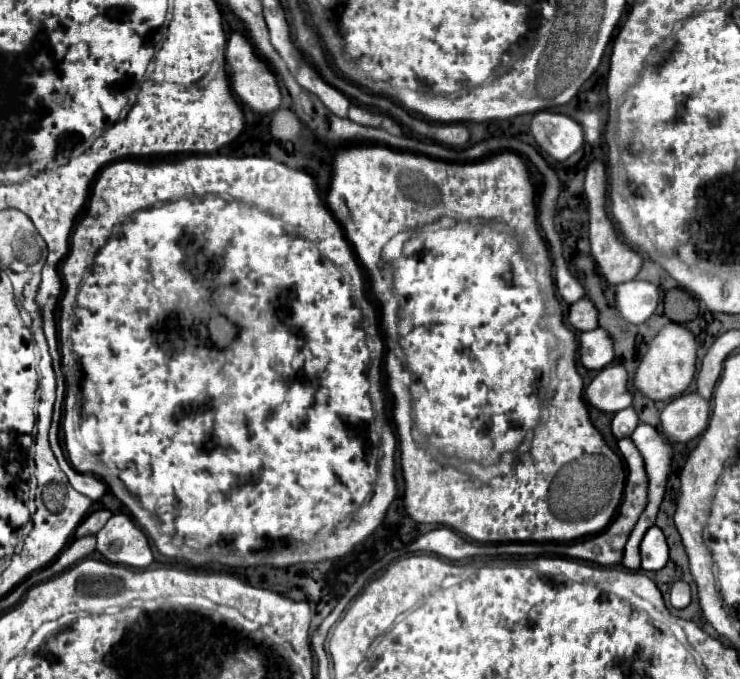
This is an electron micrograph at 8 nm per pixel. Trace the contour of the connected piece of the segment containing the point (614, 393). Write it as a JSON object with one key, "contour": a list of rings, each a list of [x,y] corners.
{"contour":[[[621,364],[605,366],[593,382],[585,388],[583,398],[589,406],[605,414],[615,414],[631,406],[631,392],[627,390],[627,370]]]}

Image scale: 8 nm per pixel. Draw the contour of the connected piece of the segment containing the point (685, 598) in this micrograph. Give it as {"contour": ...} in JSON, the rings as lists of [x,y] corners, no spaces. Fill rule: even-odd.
{"contour":[[[675,582],[669,590],[669,600],[673,608],[685,608],[691,600],[691,590],[687,582]]]}

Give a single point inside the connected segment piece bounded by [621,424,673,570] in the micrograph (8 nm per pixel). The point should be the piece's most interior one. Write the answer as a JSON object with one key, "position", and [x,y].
{"position":[656,452]}

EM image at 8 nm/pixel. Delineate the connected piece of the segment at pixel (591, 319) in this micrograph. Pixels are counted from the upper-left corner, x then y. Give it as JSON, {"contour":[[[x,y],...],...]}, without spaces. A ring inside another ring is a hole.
{"contour":[[[581,298],[579,302],[569,306],[569,324],[579,332],[589,332],[597,328],[597,308],[589,298]]]}

